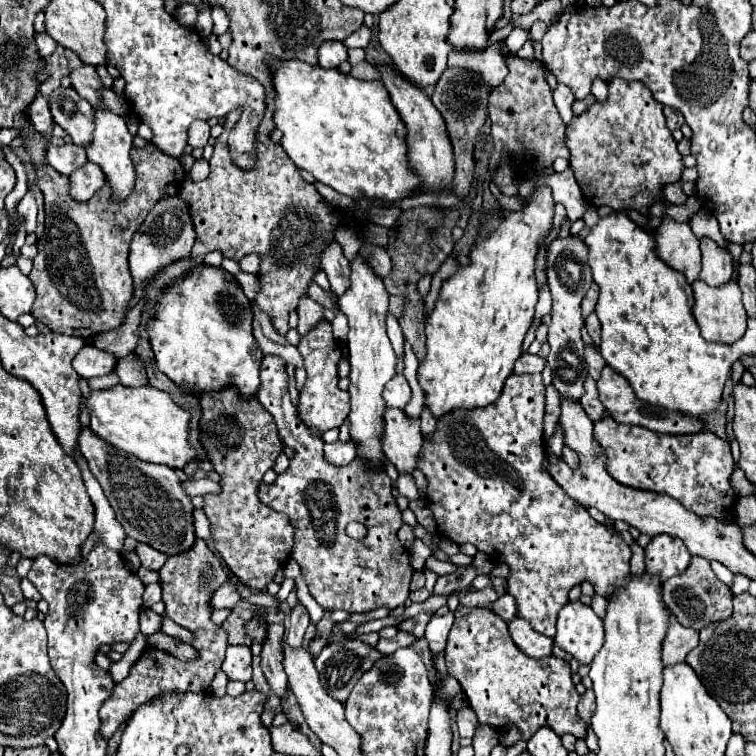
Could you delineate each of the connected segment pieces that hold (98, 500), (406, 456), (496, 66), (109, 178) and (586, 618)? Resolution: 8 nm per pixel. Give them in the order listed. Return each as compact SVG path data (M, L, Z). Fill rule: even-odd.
M79 451L77 461L79 461L79 465L83 467L83 469L81 469L81 475L83 475L87 493L89 493L89 497L91 497L93 505L95 505L95 531L97 531L95 537L99 537L99 541L103 541L107 547L121 552L123 539L125 539L125 531L121 529L119 521L115 519L115 513L113 513L107 497L103 495L99 483L93 481L93 475L91 475L91 471L89 471L89 467L87 467L87 461L85 461L85 457L81 455L81 451Z
M387 409L383 453L403 473L413 473L421 455L423 437L419 431L419 419L407 417L401 409Z
M493 43L485 51L477 51L477 53L451 51L449 67L471 67L483 75L483 79L485 79L485 83L489 83L489 87L497 87L507 75L505 57L499 51L499 43Z
M109 109L95 111L95 135L93 135L93 143L87 147L87 159L97 163L105 173L105 185L111 187L113 201L125 201L125 197L133 191L133 185L135 185L137 175L135 175L133 161L129 157L129 151L133 147L131 141L133 137L127 131L127 123L123 117L111 113Z
M581 601L567 603L559 611L553 641L579 663L589 665L603 645L603 623L589 605L583 605Z

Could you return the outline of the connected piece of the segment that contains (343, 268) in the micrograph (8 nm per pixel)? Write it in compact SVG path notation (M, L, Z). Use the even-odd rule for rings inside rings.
M333 241L323 253L321 253L321 269L327 273L327 279L331 283L331 291L341 297L349 289L349 273L351 265L345 259L341 247L337 241Z

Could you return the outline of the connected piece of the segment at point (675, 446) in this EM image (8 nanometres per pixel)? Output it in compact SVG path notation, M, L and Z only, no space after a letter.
M603 417L595 423L595 437L607 453L607 471L625 487L663 493L701 517L733 523L737 495L729 485L735 469L729 443L711 431L697 435L661 435L645 427L629 427Z

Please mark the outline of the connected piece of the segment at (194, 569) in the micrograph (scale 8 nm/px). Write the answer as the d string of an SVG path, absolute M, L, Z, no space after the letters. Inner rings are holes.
M197 539L193 549L173 555L165 561L165 565L159 569L161 575L161 589L165 603L165 613L181 627L195 633L195 639L189 643L197 653L197 661L179 661L177 657L147 645L137 663L131 667L129 675L113 687L111 697L107 697L105 705L101 705L101 737L111 739L113 733L129 719L129 715L143 703L157 699L165 693L181 693L181 691L207 691L209 683L213 681L215 673L221 669L221 663L225 659L227 649L227 631L221 629L221 625L215 625L211 621L213 609L209 609L211 595L215 589L219 589L227 581L227 573L223 569L221 559L205 545L203 539Z

